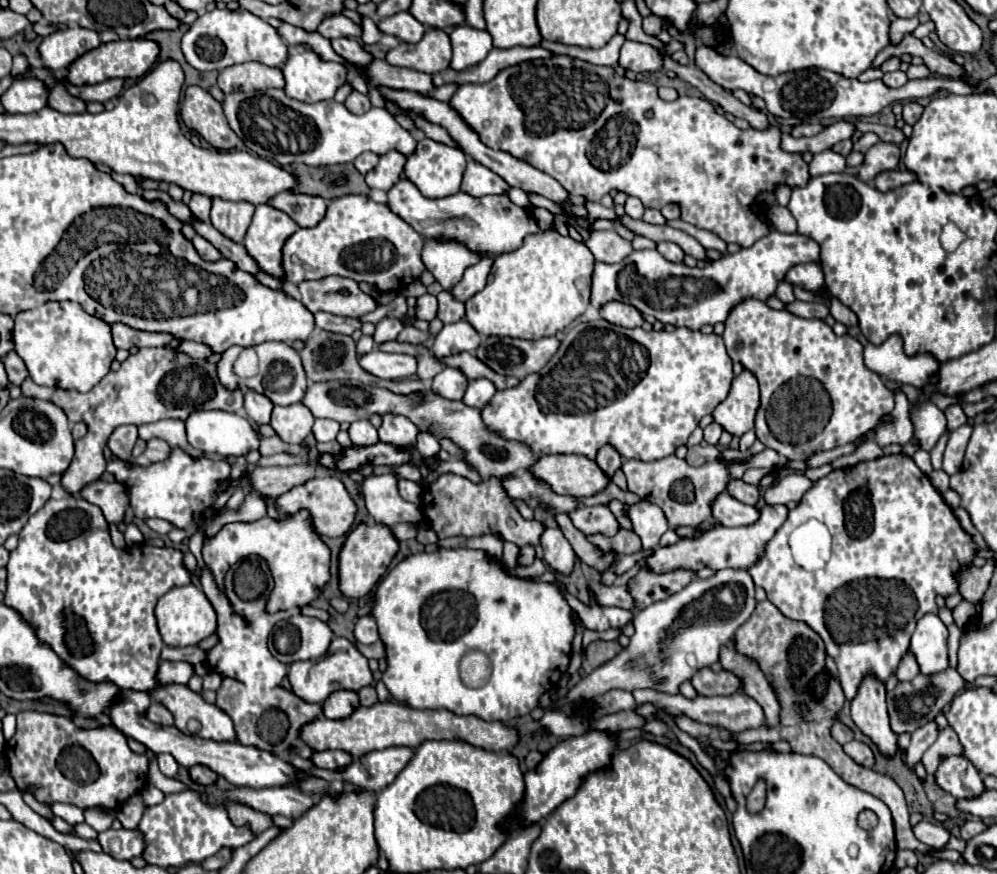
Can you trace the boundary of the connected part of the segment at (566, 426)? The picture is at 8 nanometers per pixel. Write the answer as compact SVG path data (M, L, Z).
M596 319L570 329L544 369L528 375L512 389L496 391L492 401L482 409L482 419L490 431L498 431L504 439L522 441L544 455L576 453L596 459L598 449L610 443L624 459L656 461L672 455L676 447L686 445L698 421L726 399L732 377L732 359L726 353L722 337L716 333L624 329Z

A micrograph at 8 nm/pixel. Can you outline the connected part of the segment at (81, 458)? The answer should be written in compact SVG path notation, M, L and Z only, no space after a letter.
M156 347L156 349L140 349L136 355L130 355L118 371L110 371L96 387L92 387L88 393L78 393L78 391L64 391L64 389L50 389L50 387L40 387L36 385L30 377L24 379L20 385L22 395L32 397L32 399L50 399L54 405L58 405L68 421L82 421L88 427L88 433L76 441L76 455L68 471L62 475L62 487L66 493L76 495L84 485L96 481L104 469L106 469L106 459L104 459L104 447L108 443L108 437L118 425L144 425L144 423L154 423L162 419L182 419L186 421L188 415L194 409L182 409L180 405L164 405L158 387L162 385L164 377L170 371L176 369L192 369L196 373L204 371L206 377L202 377L202 391L194 391L194 407L196 409L222 409L222 411L232 411L238 413L244 405L242 391L240 389L224 389L220 387L216 379L216 365L210 361L200 361L196 363L188 355L176 351L174 347Z

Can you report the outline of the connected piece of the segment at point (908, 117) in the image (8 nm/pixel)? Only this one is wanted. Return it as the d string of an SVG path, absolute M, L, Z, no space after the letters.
M916 101L904 103L904 121L906 121L908 125L914 125L914 123L920 119L922 111L924 111L924 107L922 107L920 103L916 103Z

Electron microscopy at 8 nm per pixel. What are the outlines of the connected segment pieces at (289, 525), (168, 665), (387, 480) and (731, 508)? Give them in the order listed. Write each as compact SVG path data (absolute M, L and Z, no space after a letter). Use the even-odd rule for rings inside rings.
M304 509L296 515L282 515L280 519L266 515L254 523L228 523L214 537L204 535L202 559L212 573L220 595L224 595L224 575L228 569L248 555L262 557L272 573L274 589L270 591L268 613L310 605L330 581L330 549L312 527L312 517Z
M162 661L160 671L158 671L158 681L168 685L168 683L182 683L186 685L190 677L194 675L194 667L184 661Z
M396 475L364 477L360 487L366 499L366 509L378 523L392 527L402 521L408 521L408 523L422 521L420 507L400 497Z
M720 493L712 503L712 517L724 527L740 527L754 523L758 519L758 509L740 503L728 493Z

